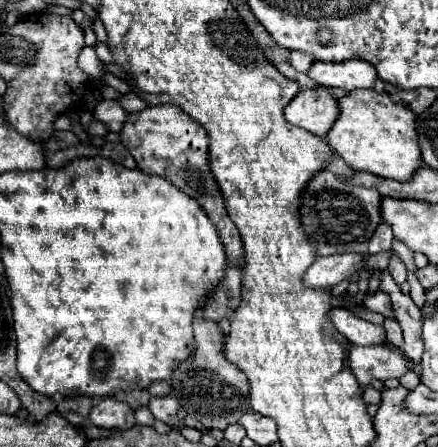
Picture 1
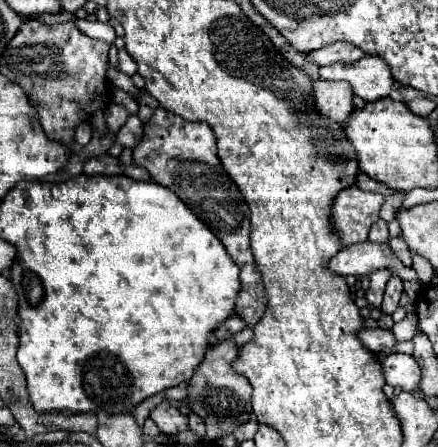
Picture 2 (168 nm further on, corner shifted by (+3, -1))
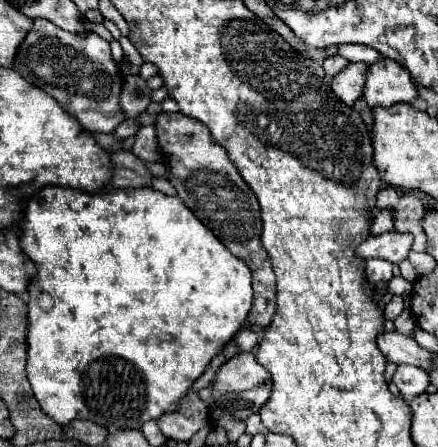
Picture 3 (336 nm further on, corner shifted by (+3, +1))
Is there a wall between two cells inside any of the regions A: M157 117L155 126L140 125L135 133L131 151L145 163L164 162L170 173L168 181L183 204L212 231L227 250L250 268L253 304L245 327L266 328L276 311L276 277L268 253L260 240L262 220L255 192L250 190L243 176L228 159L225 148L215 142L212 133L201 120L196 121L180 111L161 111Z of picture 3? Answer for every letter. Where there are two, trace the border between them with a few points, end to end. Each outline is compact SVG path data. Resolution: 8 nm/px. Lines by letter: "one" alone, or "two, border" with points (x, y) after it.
A: two, border (155, 126), (156, 145), (161, 160)

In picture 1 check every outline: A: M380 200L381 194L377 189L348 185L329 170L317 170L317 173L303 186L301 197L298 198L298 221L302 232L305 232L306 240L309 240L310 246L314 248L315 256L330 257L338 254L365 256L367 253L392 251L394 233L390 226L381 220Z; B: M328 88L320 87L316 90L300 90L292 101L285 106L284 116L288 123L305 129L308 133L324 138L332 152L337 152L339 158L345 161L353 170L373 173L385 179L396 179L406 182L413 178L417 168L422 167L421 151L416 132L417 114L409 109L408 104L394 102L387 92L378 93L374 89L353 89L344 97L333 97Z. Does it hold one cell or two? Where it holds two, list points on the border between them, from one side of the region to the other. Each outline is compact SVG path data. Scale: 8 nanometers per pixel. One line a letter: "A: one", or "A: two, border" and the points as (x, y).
A: two, border (381, 221), (368, 240), (368, 252)
B: two, border (336, 99), (337, 115), (325, 137)

